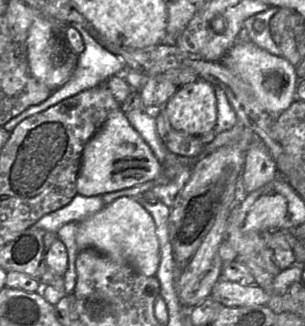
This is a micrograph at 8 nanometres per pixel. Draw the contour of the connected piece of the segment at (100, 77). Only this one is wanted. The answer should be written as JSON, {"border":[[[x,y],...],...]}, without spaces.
{"border":[[[70,23],[82,36],[84,52],[78,56],[78,64],[71,79],[50,96],[50,107],[75,94],[106,82],[110,77],[122,75],[127,63],[97,42],[80,24]]]}

